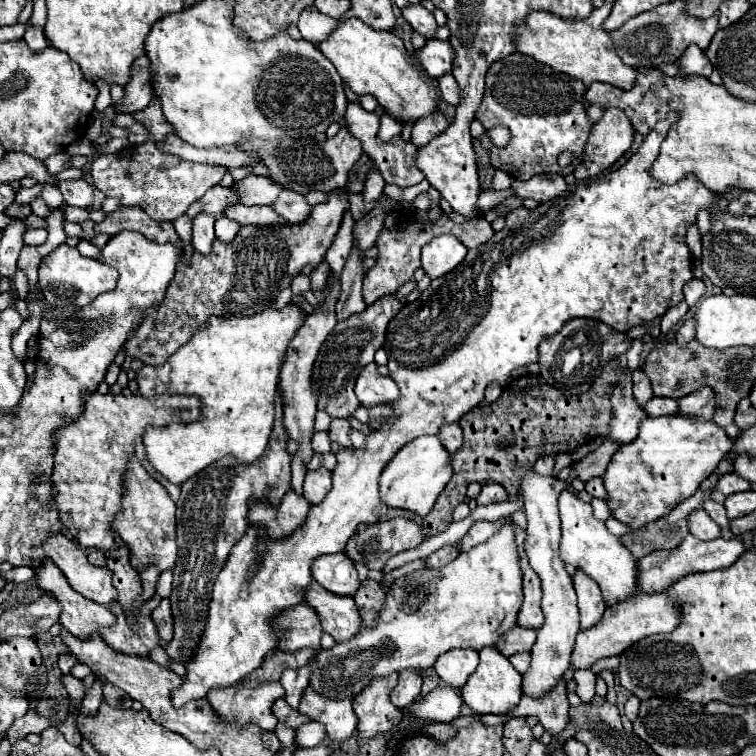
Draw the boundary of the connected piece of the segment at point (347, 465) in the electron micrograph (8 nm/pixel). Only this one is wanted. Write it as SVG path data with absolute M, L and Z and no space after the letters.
M670 111L664 119L660 119L660 121L656 123L656 127L644 137L640 149L638 149L638 151L636 151L636 153L634 153L620 169L610 171L610 173L598 177L596 181L592 181L592 183L588 183L588 185L578 185L578 187L576 187L570 195L566 195L566 197L558 197L558 199L550 199L550 201L546 201L546 203L540 203L536 209L518 207L518 209L510 211L510 213L508 213L506 227L504 227L502 231L498 231L486 245L480 245L478 249L470 249L468 255L466 255L466 259L456 267L456 271L452 269L452 271L446 273L444 277L434 279L432 285L430 285L426 291L422 291L420 299L416 299L414 303L406 303L404 309L390 321L388 331L386 331L384 351L388 353L388 369L394 369L394 377L392 377L392 379L394 379L394 381L398 383L398 387L400 387L400 397L398 397L398 401L392 403L392 407L394 407L394 411L396 411L394 417L390 417L378 431L372 431L372 435L366 437L366 447L364 447L364 449L346 449L346 447L344 447L344 449L336 455L338 465L336 465L336 469L332 471L332 489L330 489L330 493L326 495L326 499L324 499L320 505L314 505L314 507L310 509L306 523L304 523L296 533L292 533L290 537L286 537L286 539L282 539L282 541L272 541L272 539L268 539L266 555L264 555L264 561L260 563L262 567L258 567L258 573L256 573L250 581L246 581L244 577L246 577L246 573L248 573L248 569L252 567L252 561L254 561L254 557L256 557L254 539L258 537L260 527L254 525L254 527L246 533L246 537L242 537L242 541L238 541L238 545L234 545L232 553L230 553L230 561L226 561L222 573L216 577L216 583L214 583L214 593L212 593L212 601L210 601L210 609L208 609L208 625L206 625L206 631L204 631L204 637L202 637L202 643L200 643L202 647L198 649L198 653L196 653L196 657L190 661L190 665L186 665L188 675L186 675L186 679L184 679L184 685L172 691L172 703L174 703L176 707L182 707L184 703L188 703L188 701L192 701L192 699L202 699L202 697L206 697L206 693L208 693L212 687L238 685L242 679L246 679L250 673L254 673L254 671L262 665L264 657L266 657L272 649L278 647L280 633L274 629L276 613L278 613L280 609L288 609L288 607L294 607L294 605L298 605L298 603L304 601L306 589L308 589L310 583L312 583L310 565L314 563L314 559L318 559L320 555L344 551L346 541L356 533L356 529L358 529L360 523L372 525L372 523L376 523L380 517L386 515L388 505L380 499L380 489L378 489L378 487L380 487L380 475L382 475L384 467L390 463L390 459L392 459L406 443L414 441L414 439L420 437L420 435L436 435L438 429L440 429L442 425L458 423L458 421L462 419L464 413L468 413L470 409L474 409L476 405L482 403L484 389L486 389L490 383L498 383L498 385L502 387L502 385L506 385L506 383L512 379L512 371L514 371L514 369L538 361L538 345L540 345L546 337L558 333L558 329L562 329L562 325L566 325L566 321L570 321L570 319L574 319L574 317L588 317L588 319L598 319L598 321L610 325L612 329L628 331L630 327L646 325L648 321L654 321L654 319L662 317L670 307L674 307L674 305L678 305L680 301L684 301L682 287L684 287L690 279L694 279L694 275L692 275L692 255L690 255L690 249L688 249L688 245L686 245L686 231L688 231L690 225L694 225L696 213L698 213L698 211L702 211L702 209L712 209L712 207L718 203L718 199L722 199L724 195L734 193L734 189L726 189L724 193L714 193L714 191L706 189L706 187L702 185L702 181L698 181L698 177L694 177L694 175L686 175L686 177L682 177L680 181L676 181L674 185L664 185L662 181L658 181L658 179L654 179L654 177L650 175L650 169L652 169L652 165L654 165L654 161L656 161L656 157L658 157L660 143L666 139L668 129L672 127L672 123L676 123L676 119L678 119L678 113L676 113L676 111Z

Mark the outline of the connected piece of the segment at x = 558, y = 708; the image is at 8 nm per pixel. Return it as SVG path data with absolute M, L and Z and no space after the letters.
M562 677L550 691L542 693L542 697L522 695L520 705L505 715L486 714L480 717L476 715L458 717L450 722L450 725L460 729L479 720L487 725L498 725L504 724L512 717L536 716L548 733L556 735L570 721L570 713L568 711L570 711L570 703L568 703L568 693L566 693L566 681Z

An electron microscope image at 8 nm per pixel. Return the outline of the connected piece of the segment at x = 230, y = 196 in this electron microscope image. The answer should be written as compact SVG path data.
M216 185L212 189L208 189L204 193L202 199L198 199L194 205L188 207L188 213L186 217L190 221L194 221L194 217L198 213L210 213L214 219L222 217L224 211L230 207L230 205L238 205L238 193L234 193L234 187L222 187L222 185Z

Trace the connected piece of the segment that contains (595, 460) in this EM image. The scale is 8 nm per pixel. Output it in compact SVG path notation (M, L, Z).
M608 439L598 449L594 449L590 455L586 455L582 461L574 463L574 471L578 473L578 479L586 483L592 477L604 475L604 471L608 467L608 461L616 453L616 449L618 449L618 445Z

